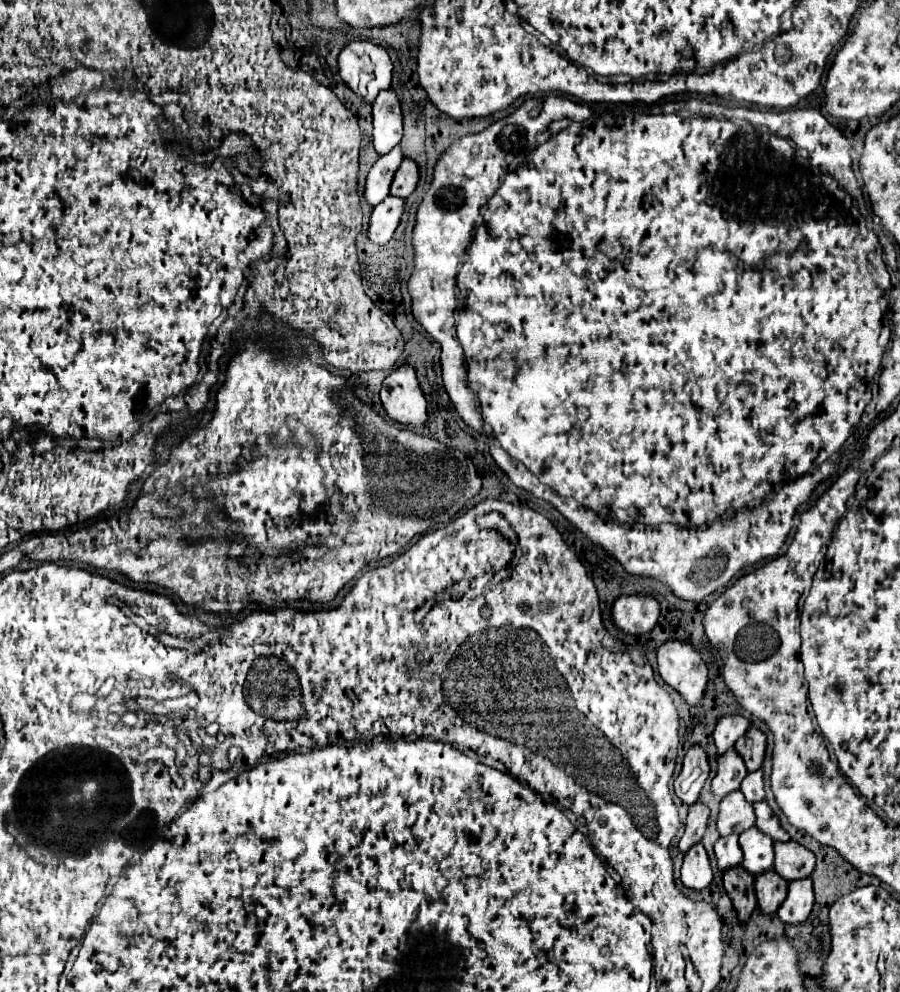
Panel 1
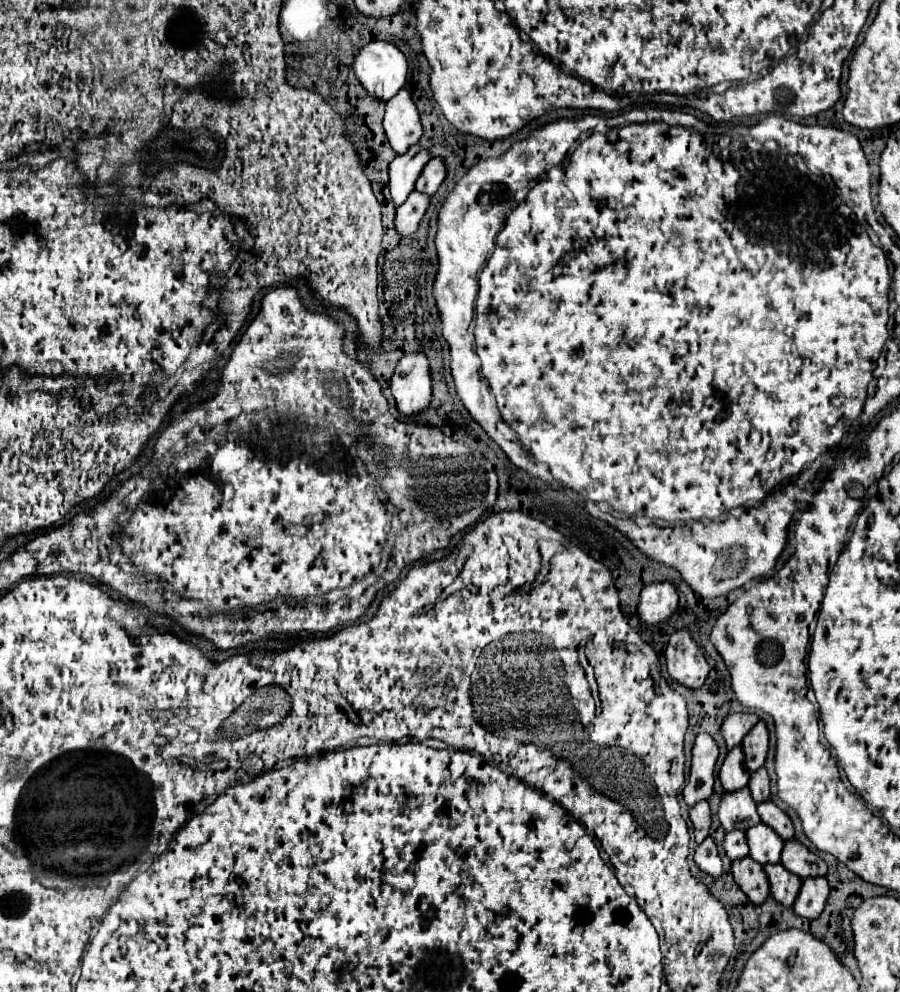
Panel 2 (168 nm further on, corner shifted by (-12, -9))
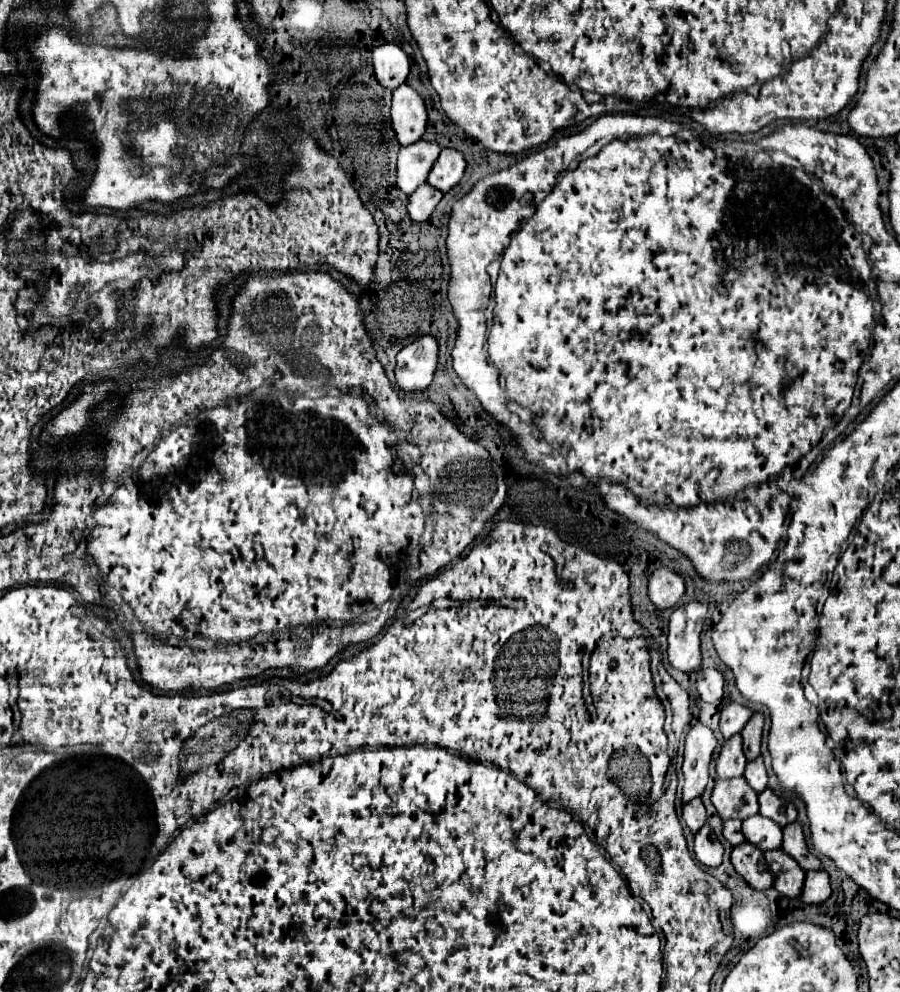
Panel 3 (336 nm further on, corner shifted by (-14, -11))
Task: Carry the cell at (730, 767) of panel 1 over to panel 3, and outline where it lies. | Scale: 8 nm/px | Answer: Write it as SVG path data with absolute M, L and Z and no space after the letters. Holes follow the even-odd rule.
M733 737L721 749L721 755L719 755L719 761L717 761L717 777L719 779L743 777L745 763L747 763L747 759L745 759L745 753L743 753L741 737Z

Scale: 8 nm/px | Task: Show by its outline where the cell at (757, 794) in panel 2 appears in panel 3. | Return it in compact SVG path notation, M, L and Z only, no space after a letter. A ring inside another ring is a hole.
M757 757L751 763L747 763L745 779L755 789L755 793L761 793L767 787L767 771L765 771L765 765L763 765L761 757Z

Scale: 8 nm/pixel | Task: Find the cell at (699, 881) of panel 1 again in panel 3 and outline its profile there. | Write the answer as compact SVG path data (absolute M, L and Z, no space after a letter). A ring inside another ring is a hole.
M703 825L703 829L699 829L699 833L695 833L695 857L701 865L705 867L719 867L721 865L721 857L723 857L723 845L719 843L719 839L715 837L715 833L711 831L709 825Z

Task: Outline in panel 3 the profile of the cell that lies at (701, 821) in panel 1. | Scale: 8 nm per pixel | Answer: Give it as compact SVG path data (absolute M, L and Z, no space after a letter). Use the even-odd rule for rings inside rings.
M697 797L695 801L689 801L689 803L683 805L683 819L685 819L687 827L689 827L693 833L697 833L697 831L705 825L705 821L707 821L705 805L703 805L703 801L701 801L699 797Z

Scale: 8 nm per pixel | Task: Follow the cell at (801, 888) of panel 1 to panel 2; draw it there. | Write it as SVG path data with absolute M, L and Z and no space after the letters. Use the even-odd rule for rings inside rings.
M825 877L803 879L803 887L793 903L793 909L797 915L805 919L815 919L821 915L827 897L829 897L829 885Z

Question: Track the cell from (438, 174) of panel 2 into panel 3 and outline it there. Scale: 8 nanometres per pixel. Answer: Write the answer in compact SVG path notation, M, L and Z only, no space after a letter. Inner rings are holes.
M443 149L439 159L435 161L427 183L443 193L447 193L453 185L459 183L465 171L465 159L459 151L455 149Z

